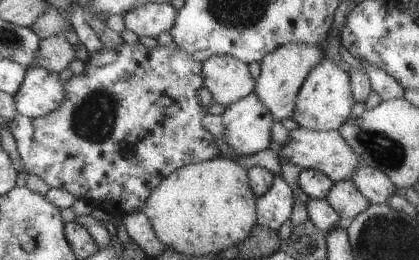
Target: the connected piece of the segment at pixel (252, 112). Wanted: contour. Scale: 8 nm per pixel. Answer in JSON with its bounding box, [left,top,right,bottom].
[222,92,274,156]

